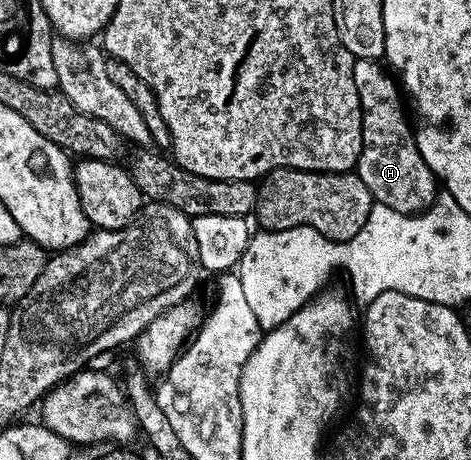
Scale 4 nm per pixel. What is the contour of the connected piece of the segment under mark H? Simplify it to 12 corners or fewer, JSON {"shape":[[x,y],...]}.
{"shape":[[379,60],[354,63],[355,172],[379,204],[419,215],[438,182]]}

